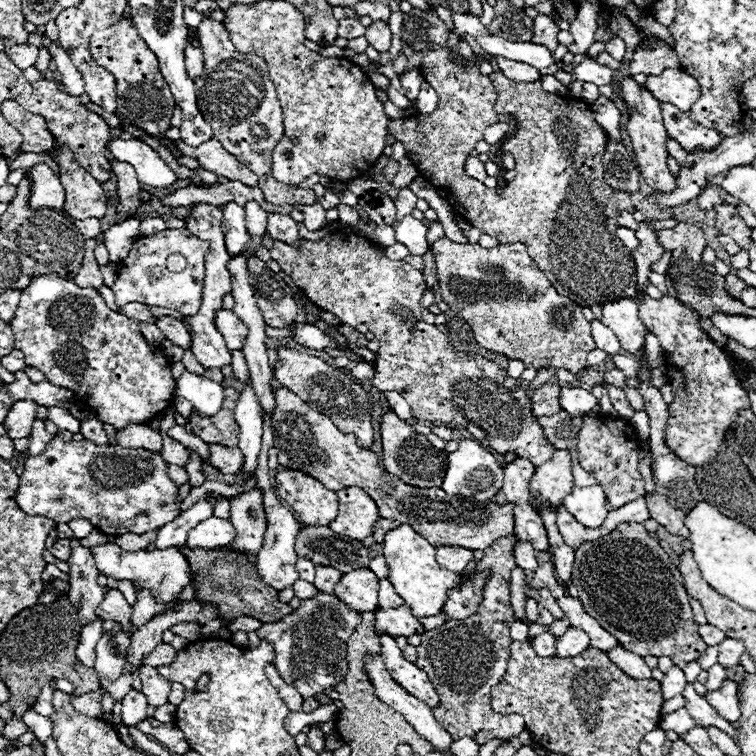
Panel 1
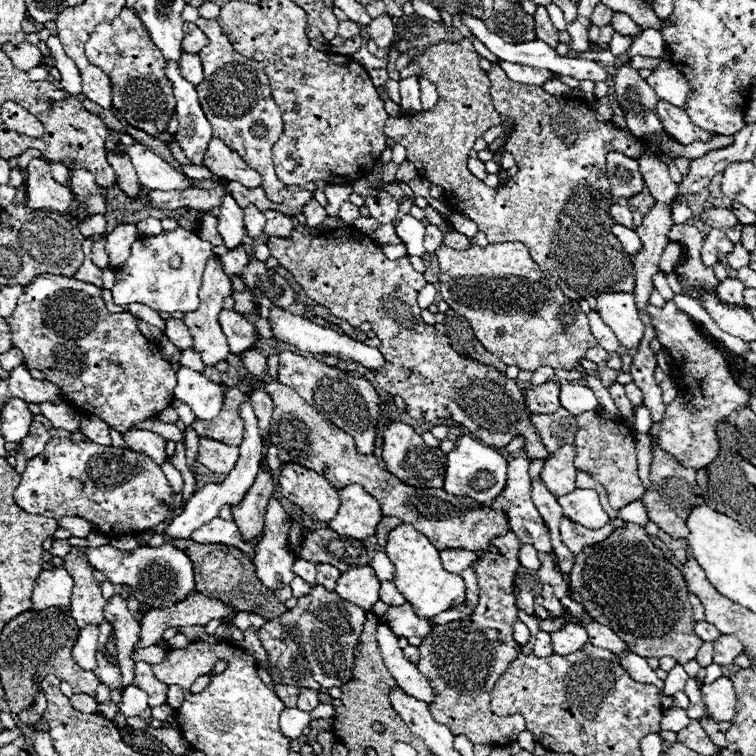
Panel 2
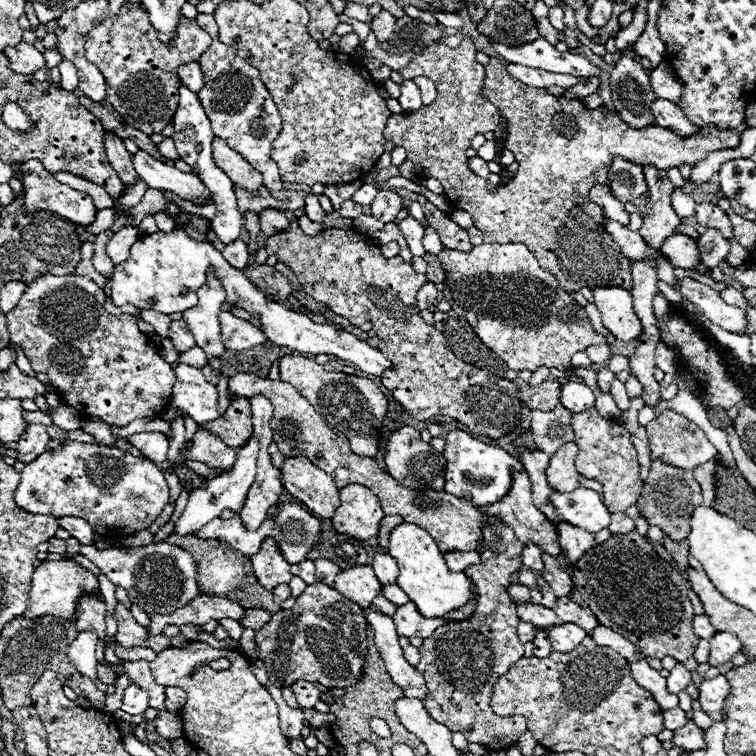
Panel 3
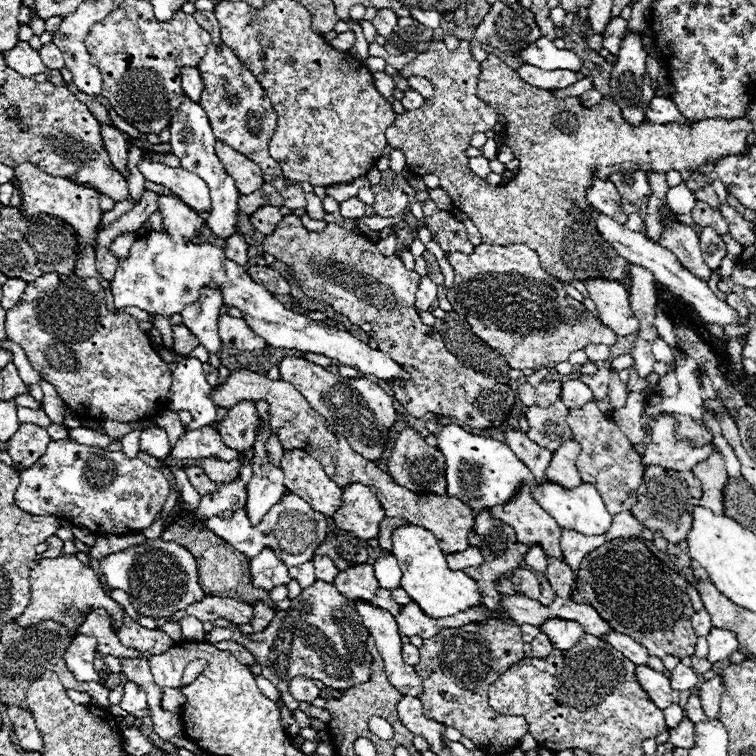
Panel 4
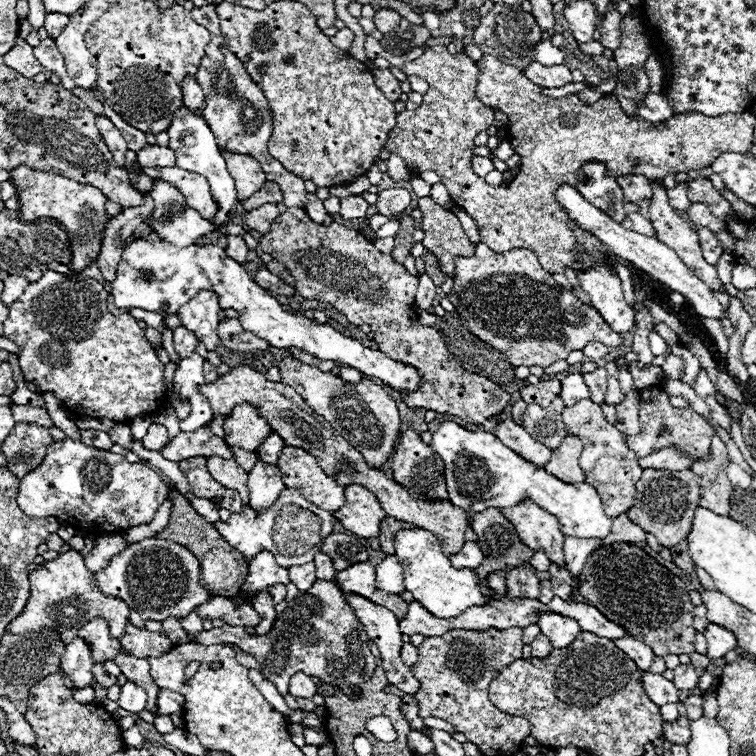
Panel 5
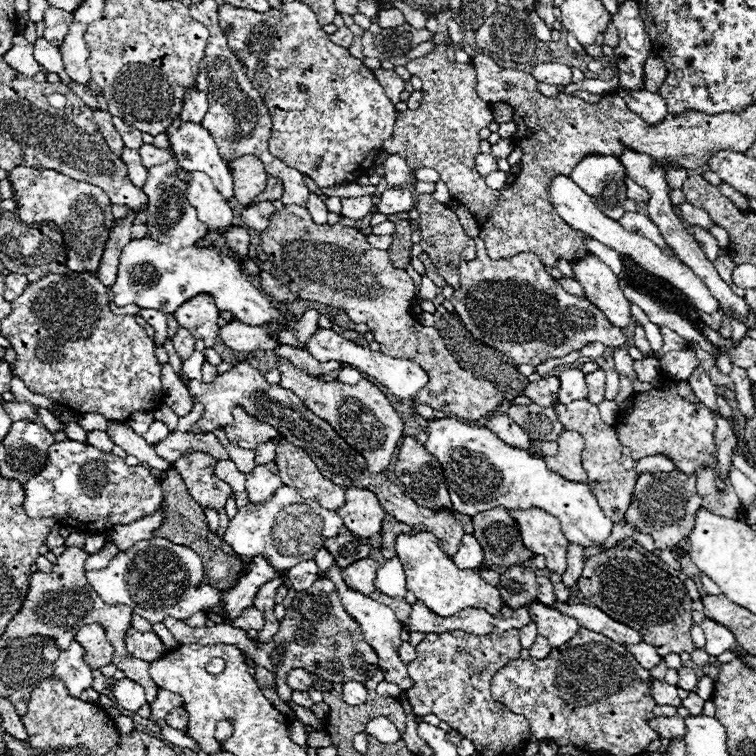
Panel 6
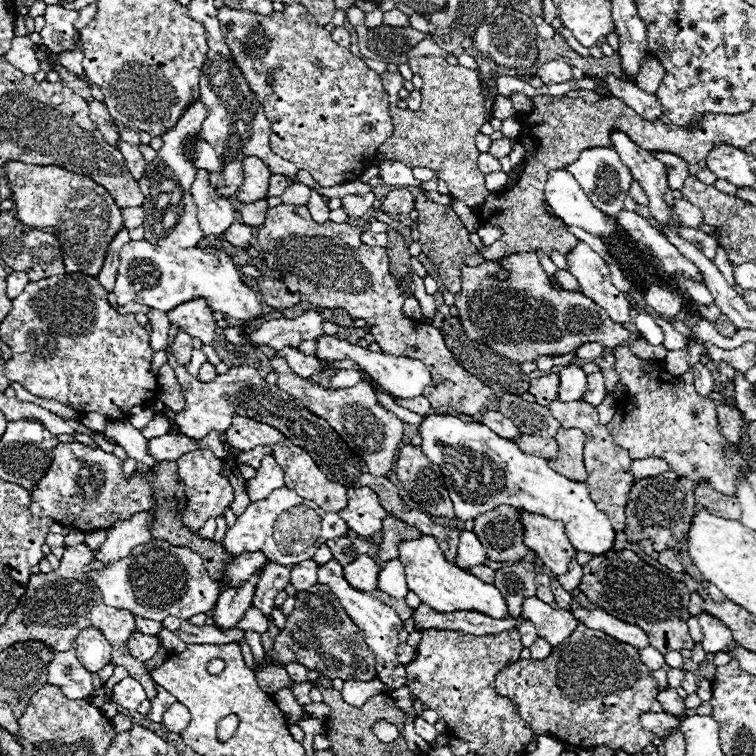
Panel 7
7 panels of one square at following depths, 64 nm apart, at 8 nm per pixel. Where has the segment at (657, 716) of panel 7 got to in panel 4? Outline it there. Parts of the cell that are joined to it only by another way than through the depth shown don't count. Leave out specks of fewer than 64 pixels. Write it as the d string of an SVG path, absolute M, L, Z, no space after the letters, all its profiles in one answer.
M684 718L682 724L678 724L676 728L668 728L668 734L672 746L688 748L688 750L694 746L694 722L690 722L688 718Z

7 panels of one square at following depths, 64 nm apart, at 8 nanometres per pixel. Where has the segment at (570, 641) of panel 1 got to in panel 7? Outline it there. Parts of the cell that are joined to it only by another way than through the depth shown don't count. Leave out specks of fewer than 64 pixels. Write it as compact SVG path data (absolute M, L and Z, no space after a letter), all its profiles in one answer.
M530 596L522 602L522 614L526 620L536 624L538 636L554 646L566 640L578 626L578 620L570 610L562 610L556 602L546 604L536 596Z

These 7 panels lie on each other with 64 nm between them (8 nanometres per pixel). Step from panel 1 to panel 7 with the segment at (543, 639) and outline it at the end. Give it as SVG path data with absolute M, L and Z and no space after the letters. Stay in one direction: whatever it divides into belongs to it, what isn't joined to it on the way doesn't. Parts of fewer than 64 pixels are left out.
M538 638L532 646L530 646L530 654L532 654L532 660L544 660L548 658L552 652L552 644L548 644L546 640Z

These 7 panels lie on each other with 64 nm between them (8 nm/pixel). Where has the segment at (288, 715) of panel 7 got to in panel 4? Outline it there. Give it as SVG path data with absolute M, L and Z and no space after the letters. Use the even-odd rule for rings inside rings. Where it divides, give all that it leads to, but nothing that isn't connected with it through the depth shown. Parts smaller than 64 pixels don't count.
M316 580L312 586L296 596L288 610L276 612L274 620L264 632L252 636L242 634L240 626L214 628L204 634L204 642L216 644L232 640L254 654L262 666L262 676L268 678L280 692L288 692L288 684L294 676L310 676L324 682L324 686L336 690L348 690L354 684L370 680L372 656L366 648L368 630L358 616L354 602L342 596L334 584ZM164 622L160 630L166 632L174 642L184 642L184 636L182 636L182 630L180 630L178 622Z

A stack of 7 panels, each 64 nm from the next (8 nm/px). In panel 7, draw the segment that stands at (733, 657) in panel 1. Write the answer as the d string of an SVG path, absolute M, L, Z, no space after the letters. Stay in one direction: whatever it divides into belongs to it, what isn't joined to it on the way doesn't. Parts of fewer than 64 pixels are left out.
M702 612L698 616L698 620L700 620L702 634L704 634L704 638L700 642L704 652L712 652L714 654L714 652L724 652L726 648L730 648L732 634L730 634L728 626L724 626L718 618L710 616L708 612Z

